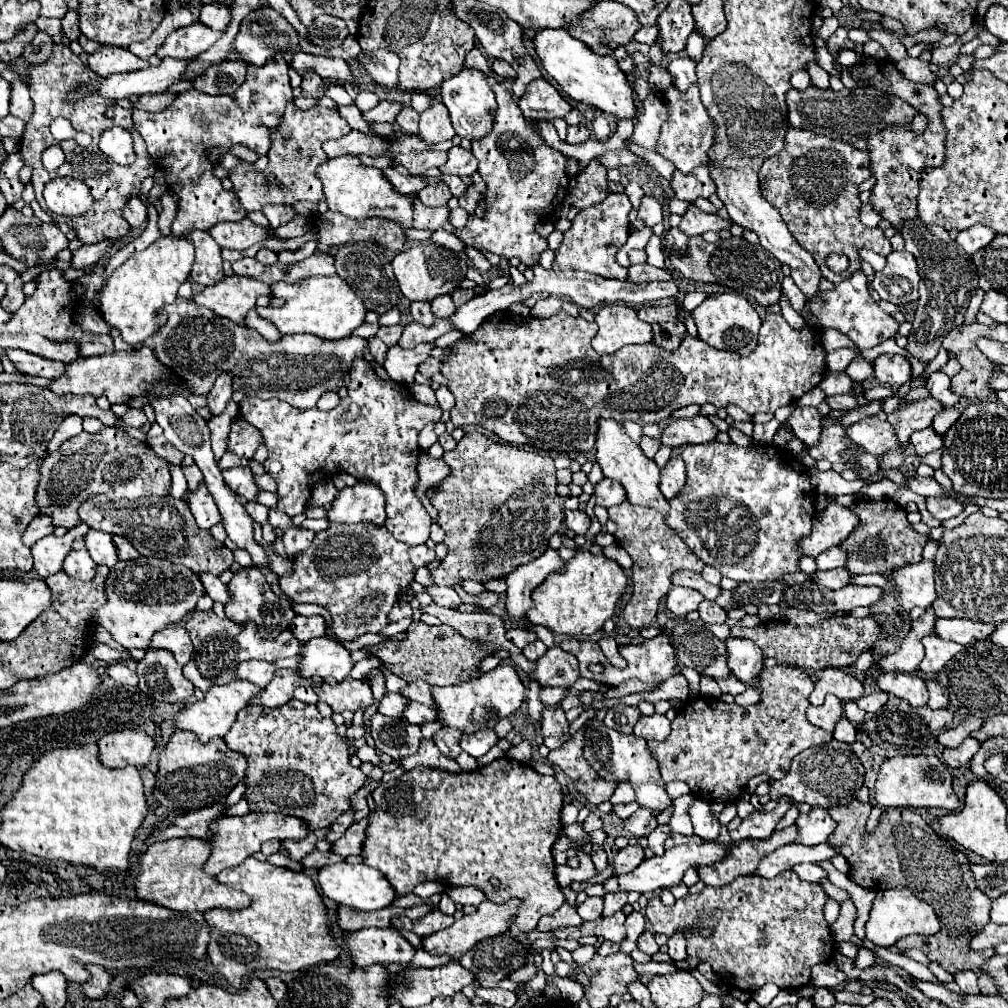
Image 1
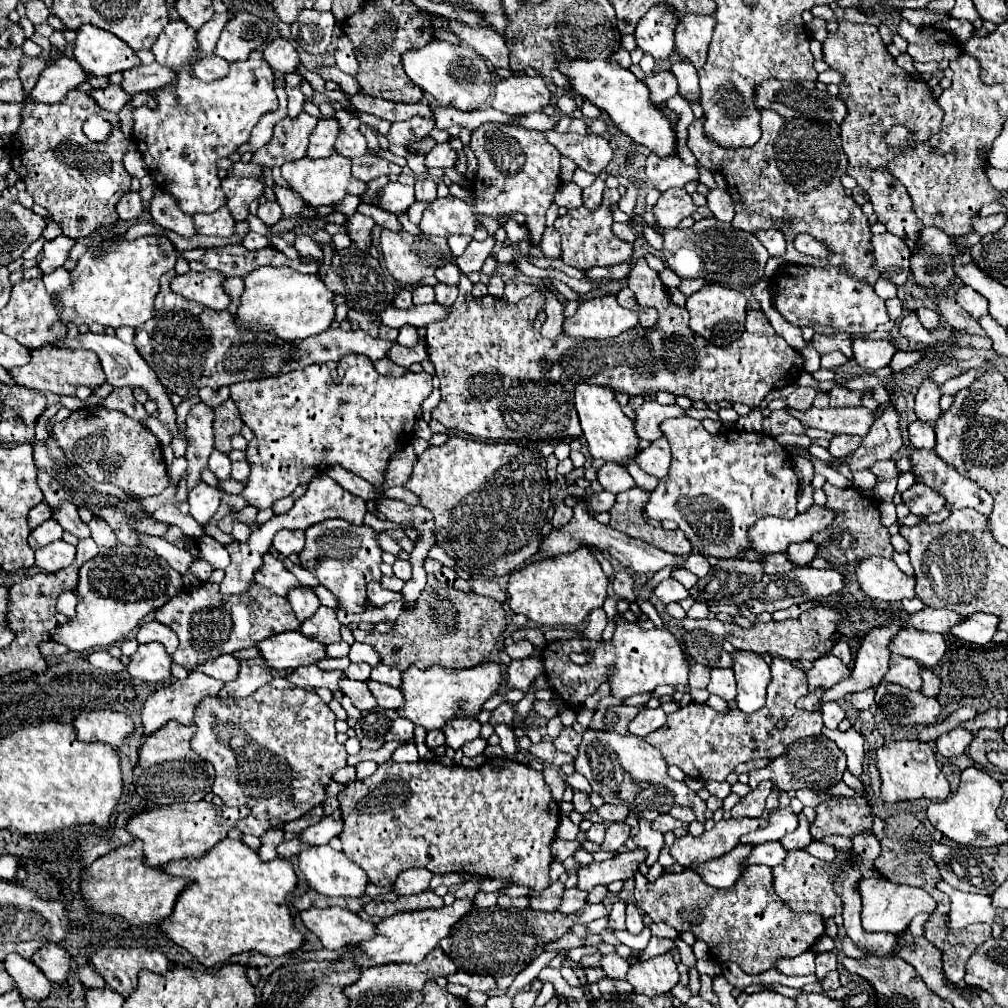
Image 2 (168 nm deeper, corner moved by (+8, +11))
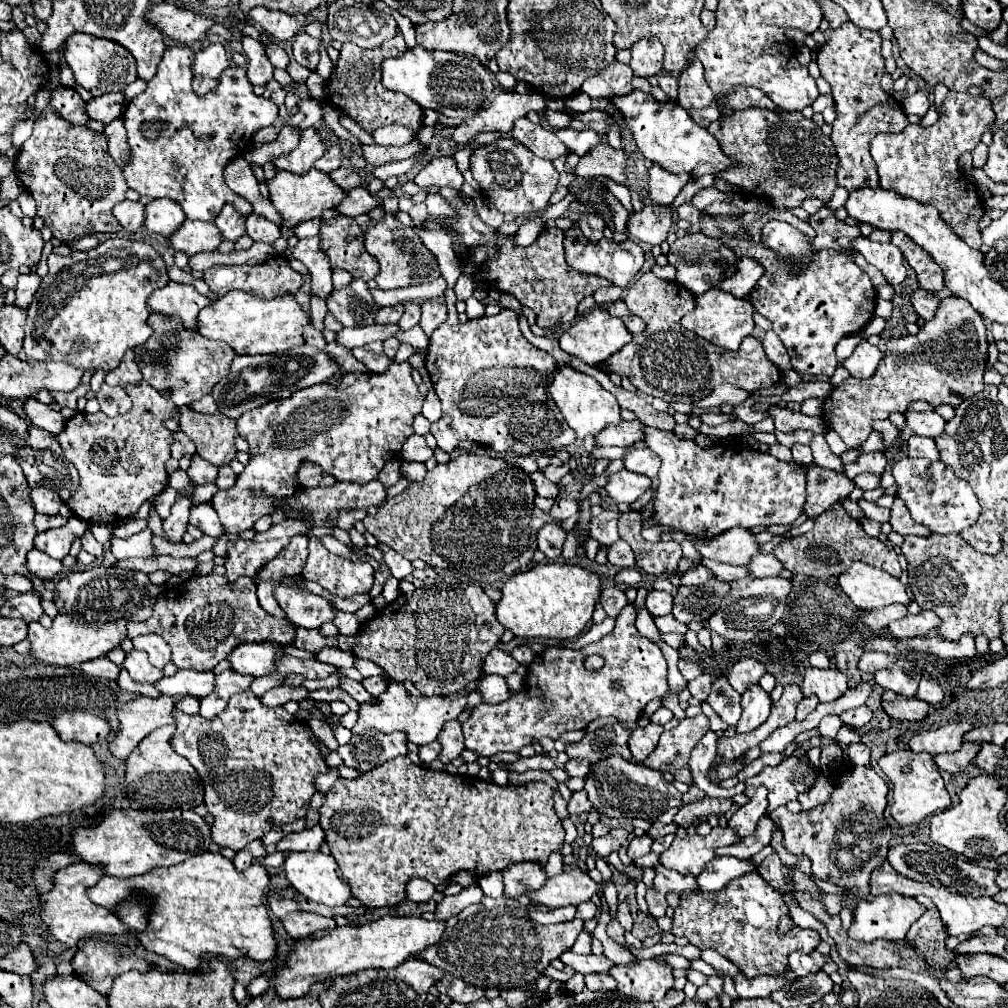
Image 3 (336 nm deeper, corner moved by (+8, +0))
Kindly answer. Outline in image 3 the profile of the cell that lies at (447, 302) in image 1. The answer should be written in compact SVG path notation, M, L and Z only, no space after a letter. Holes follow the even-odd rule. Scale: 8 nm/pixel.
M405 304L405 312L403 312L401 320L397 322L397 326L401 330L409 330L419 322L419 318L421 318L421 306L419 304Z

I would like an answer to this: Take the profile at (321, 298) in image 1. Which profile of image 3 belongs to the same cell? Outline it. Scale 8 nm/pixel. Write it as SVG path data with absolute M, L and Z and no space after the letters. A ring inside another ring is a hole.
M229 292L199 312L197 332L203 338L227 342L235 354L277 354L303 344L301 330L307 322L309 314L301 310L295 296L265 300L247 292Z

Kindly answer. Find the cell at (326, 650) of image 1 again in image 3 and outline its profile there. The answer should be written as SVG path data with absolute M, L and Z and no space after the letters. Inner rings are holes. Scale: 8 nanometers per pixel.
M249 642L239 644L229 656L229 664L235 672L245 676L263 676L273 672L273 656L281 656L281 646L265 644L265 642Z

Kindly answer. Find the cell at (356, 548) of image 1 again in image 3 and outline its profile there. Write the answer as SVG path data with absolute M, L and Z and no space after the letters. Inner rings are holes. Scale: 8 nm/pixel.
M319 538L309 540L309 556L301 574L305 580L317 582L327 592L341 598L367 594L373 586L373 568L369 564L347 562L331 554L327 548L323 548Z

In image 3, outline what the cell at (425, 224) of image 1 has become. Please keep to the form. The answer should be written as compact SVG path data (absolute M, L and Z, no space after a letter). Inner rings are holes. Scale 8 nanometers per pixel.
M357 186L345 192L345 198L341 200L341 204L337 204L335 210L343 216L355 218L359 214L367 214L375 206L379 206L379 202L363 186Z

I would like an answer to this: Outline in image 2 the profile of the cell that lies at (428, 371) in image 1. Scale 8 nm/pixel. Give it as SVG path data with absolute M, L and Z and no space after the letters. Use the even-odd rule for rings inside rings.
M395 343L393 351L389 351L389 359L397 365L403 365L403 367L411 367L413 363L421 363L427 359L427 351L425 351L425 345L423 343L417 343L415 347L403 347L399 343Z

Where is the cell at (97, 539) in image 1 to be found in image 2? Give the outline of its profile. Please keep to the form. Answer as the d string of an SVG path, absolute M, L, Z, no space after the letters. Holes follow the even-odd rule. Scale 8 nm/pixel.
M65 501L55 513L53 513L53 519L59 521L59 525L73 533L77 539L89 539L91 537L91 531L89 531L89 525L79 517L77 513L77 507L69 501Z

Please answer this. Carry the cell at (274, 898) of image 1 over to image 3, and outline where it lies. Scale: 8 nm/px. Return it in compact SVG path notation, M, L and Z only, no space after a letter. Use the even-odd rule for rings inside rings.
M203 852L173 868L153 868L153 872L133 876L129 880L117 880L115 876L103 876L95 886L87 888L87 892L95 904L109 908L109 912L113 912L113 908L117 908L125 900L125 896L133 896L133 894L145 896L145 898L149 896L147 900L153 904L149 904L147 928L143 932L137 932L135 938L147 950L151 950L187 970L197 970L201 960L207 956L225 956L225 958L249 956L259 962L271 960L275 956L277 944L273 940L273 926L267 916L267 906L263 902L267 884L269 884L269 876L261 864L251 864L243 872L237 872L229 858L223 858L221 854Z

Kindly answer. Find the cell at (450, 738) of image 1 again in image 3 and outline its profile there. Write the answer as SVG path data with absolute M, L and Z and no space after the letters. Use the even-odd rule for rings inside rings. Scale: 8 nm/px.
M437 740L433 744L419 746L419 758L421 762L427 762L427 764L431 764L439 756L439 752L441 752L441 744L437 744Z

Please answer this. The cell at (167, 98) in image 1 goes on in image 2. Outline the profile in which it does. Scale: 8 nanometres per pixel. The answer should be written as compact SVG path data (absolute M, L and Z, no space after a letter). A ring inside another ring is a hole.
M109 85L107 89L95 89L91 93L91 97L107 111L121 111L131 99L133 95L129 95L127 91L121 89L121 85Z

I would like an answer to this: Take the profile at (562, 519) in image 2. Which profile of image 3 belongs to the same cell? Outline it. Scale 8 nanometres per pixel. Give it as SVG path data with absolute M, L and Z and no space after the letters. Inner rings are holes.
M545 524L537 530L537 548L549 558L555 560L561 556L561 546L567 538L567 532L557 524Z

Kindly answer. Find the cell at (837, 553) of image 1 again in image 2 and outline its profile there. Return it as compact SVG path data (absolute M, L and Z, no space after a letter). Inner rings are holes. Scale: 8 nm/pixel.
M805 541L805 543L797 543L797 545L789 545L787 553L789 553L789 559L791 559L793 563L797 563L799 567L803 567L803 565L807 565L811 559L817 557L817 549L819 549L817 543Z

